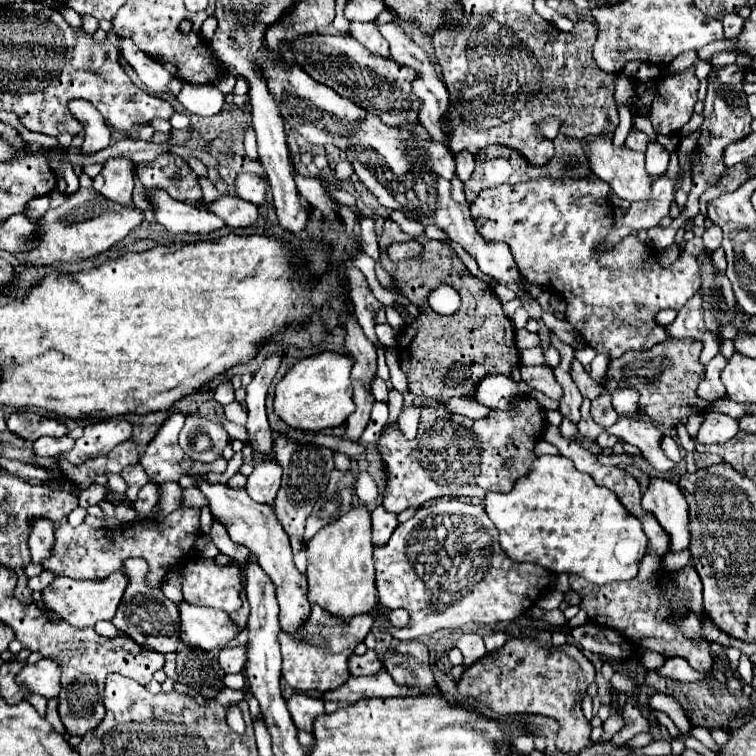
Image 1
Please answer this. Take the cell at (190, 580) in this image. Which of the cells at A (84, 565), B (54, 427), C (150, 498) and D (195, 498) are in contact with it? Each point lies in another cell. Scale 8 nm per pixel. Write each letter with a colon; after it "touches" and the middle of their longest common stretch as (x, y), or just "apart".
A: touches (190, 560)
B: apart
C: apart
D: apart

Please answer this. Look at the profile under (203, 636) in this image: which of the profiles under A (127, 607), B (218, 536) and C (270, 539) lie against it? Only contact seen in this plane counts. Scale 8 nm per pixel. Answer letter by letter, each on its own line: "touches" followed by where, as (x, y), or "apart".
A: touches (179, 623)
B: apart
C: apart

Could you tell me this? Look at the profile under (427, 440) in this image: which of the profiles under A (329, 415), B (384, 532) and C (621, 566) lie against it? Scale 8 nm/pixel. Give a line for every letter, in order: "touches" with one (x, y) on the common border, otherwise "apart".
A: apart
B: touches (388, 510)
C: touches (514, 482)

